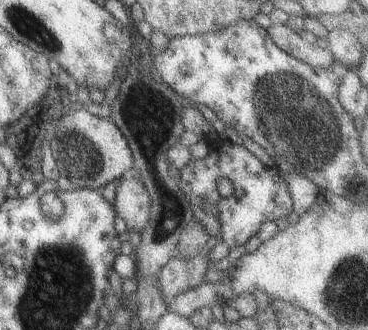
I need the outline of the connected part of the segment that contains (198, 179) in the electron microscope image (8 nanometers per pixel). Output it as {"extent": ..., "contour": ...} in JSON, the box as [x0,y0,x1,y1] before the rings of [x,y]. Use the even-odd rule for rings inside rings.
{"extent":[174,140,291,249],"contour":[[[229,140],[221,142],[221,149],[207,151],[202,159],[195,158],[174,172],[176,183],[189,199],[192,210],[201,208],[203,203],[212,205],[220,224],[218,239],[230,249],[243,245],[249,237],[256,236],[264,221],[275,221],[291,212],[291,199],[280,171],[276,166],[263,165],[250,151]],[[218,179],[228,179],[232,183],[232,193],[221,197],[216,190]]]}

